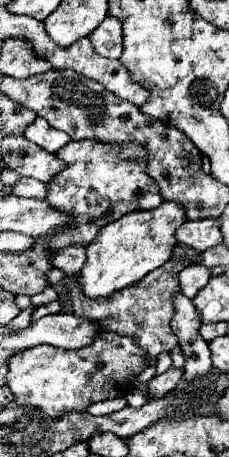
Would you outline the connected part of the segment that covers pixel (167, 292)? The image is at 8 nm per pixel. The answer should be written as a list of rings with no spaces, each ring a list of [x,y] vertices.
[[[176,248],[172,260],[168,260],[162,268],[156,268],[148,276],[144,276],[138,284],[132,284],[120,292],[116,292],[112,298],[102,298],[102,300],[90,300],[86,298],[78,288],[76,282],[70,284],[70,298],[74,306],[74,314],[78,318],[94,320],[102,330],[112,330],[120,336],[128,336],[136,346],[144,350],[146,356],[146,368],[156,364],[158,354],[162,352],[172,352],[178,346],[178,340],[170,328],[170,320],[174,314],[172,308],[172,296],[180,292],[178,286],[178,272],[186,266],[180,260],[182,254],[190,256],[190,262],[196,262],[196,252],[190,248]]]

